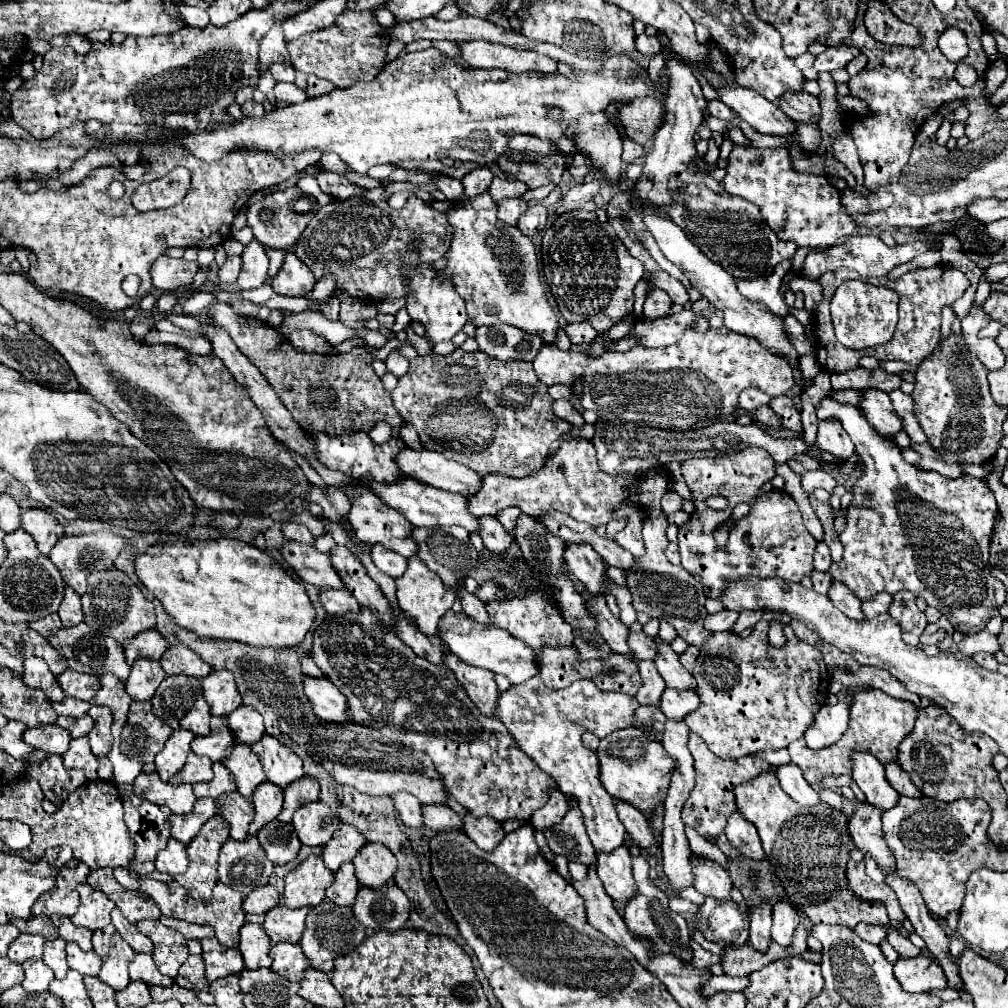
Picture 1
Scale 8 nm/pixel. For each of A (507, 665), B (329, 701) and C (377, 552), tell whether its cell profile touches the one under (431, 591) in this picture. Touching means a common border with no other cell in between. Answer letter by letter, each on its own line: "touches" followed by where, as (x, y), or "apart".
A: touches (440, 618)
B: apart
C: touches (404, 572)

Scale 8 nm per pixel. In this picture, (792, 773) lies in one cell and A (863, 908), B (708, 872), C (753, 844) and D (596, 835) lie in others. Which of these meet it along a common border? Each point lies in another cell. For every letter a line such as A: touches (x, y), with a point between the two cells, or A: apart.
A: touches (790, 796)
B: apart
C: apart
D: apart

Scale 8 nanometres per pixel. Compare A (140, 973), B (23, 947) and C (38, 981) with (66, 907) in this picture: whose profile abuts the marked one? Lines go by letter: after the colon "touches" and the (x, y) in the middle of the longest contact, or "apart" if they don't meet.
A: apart
B: apart
C: apart

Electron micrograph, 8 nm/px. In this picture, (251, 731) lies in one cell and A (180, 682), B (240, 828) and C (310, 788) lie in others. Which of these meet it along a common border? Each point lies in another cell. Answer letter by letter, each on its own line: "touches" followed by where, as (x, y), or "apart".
A: apart
B: apart
C: apart

